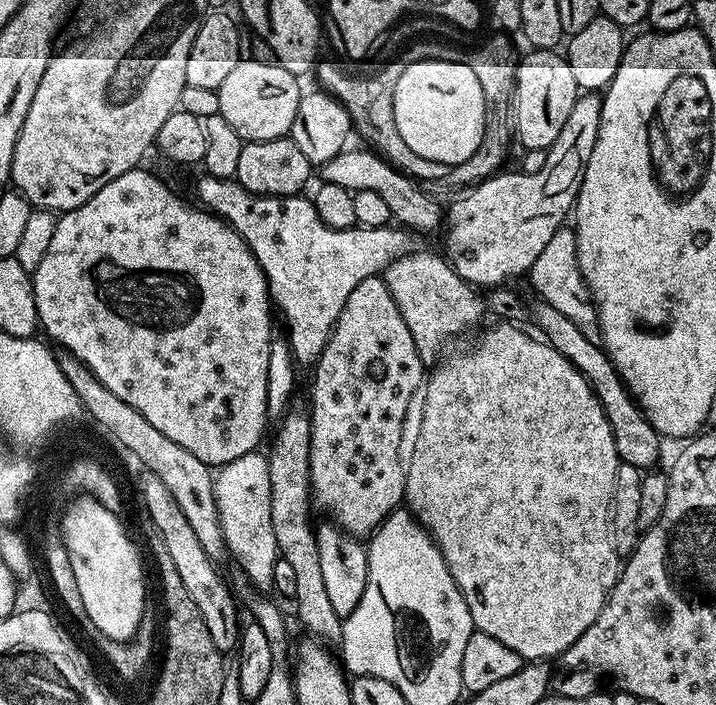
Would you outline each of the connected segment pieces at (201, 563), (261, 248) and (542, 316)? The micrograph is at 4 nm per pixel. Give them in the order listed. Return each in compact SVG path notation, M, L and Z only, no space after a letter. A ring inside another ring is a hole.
M144 474L140 480L140 492L144 495L144 504L148 507L148 516L153 526L160 531L159 543L166 546L166 554L170 554L173 560L174 570L178 570L178 578L182 578L182 586L186 586L190 598L194 598L194 606L198 606L198 614L202 614L206 630L210 630L210 639L221 654L228 654L231 648L233 651L237 647L242 627L241 621L236 621L238 603L232 589L226 583L221 569L220 572L216 569L219 567L202 548L202 542L198 542L186 514L182 514L178 502L174 502L174 494L166 490L162 478Z
M207 174L201 175L196 184L196 196L207 211L227 222L233 230L243 238L246 246L254 254L258 266L262 266L264 277L268 283L268 294L275 311L284 319L288 344L292 347L292 359L297 365L315 365L320 359L326 342L332 336L334 326L342 314L342 306L346 306L346 298L350 298L354 286L358 282L366 282L366 278L380 276L384 269L392 265L399 256L417 251L417 237L403 226L385 226L383 228L347 228L338 230L326 226L322 218L318 218L318 210L312 205L307 195L294 196L256 196L246 190L235 179L219 180Z
M536 298L530 304L530 316L541 328L543 339L552 348L558 349L565 358L586 378L586 382L594 390L602 410L606 414L606 422L610 422L610 434L614 434L614 450L618 450L618 458L622 464L629 464L641 470L652 470L660 460L660 443L662 437L654 430L654 426L644 416L644 412L628 393L624 379L616 372L614 362L600 344L590 342L590 338L578 331L578 326L566 318L559 310L554 310L550 302Z

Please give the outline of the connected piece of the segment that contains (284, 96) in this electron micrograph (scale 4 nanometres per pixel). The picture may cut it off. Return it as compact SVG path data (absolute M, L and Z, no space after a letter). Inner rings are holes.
M251 58L241 59L234 70L222 82L220 93L220 116L234 126L240 139L278 140L287 137L294 126L294 114L298 114L298 102L302 95L301 81L279 64L267 64Z

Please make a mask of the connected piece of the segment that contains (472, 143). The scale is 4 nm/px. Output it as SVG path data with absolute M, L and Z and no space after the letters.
M419 60L405 64L392 95L394 122L414 154L449 166L460 165L482 142L484 100L478 75L460 60Z

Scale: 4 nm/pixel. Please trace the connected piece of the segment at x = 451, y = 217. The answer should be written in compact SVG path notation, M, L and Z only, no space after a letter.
M596 94L577 95L574 106L566 118L558 138L547 148L546 164L542 170L534 173L501 171L469 187L452 205L446 208L446 223L443 225L443 255L454 271L466 283L487 290L493 286L504 286L515 276L523 277L538 262L538 254L550 243L554 230L565 227L567 218L576 207L576 195L580 192L580 183L586 170L586 162L590 162L590 154L594 150L594 142L598 142L598 126L602 118L603 99Z

